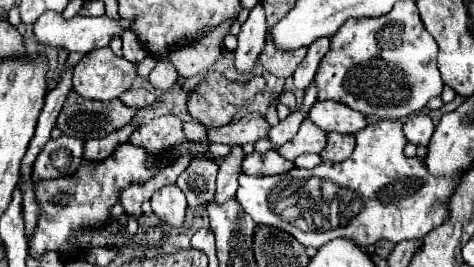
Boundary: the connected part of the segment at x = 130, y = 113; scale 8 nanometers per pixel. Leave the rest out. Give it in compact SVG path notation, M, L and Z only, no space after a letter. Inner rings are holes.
M71 91L57 117L57 127L67 137L99 139L127 125L137 111L137 107L129 107L119 99L107 103L89 101Z

